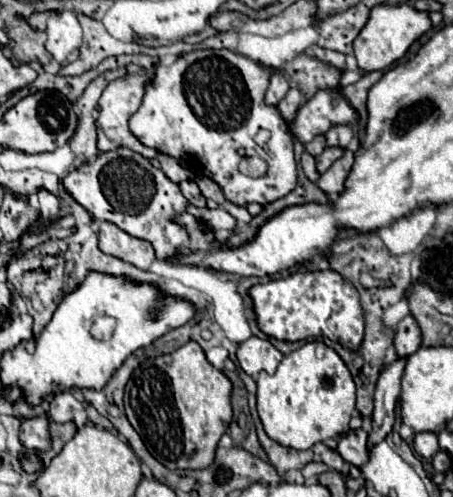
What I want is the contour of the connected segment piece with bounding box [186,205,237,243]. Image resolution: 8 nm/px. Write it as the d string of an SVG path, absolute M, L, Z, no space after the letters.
M189 205L186 211L192 214L196 219L210 226L215 233L216 239L220 243L224 243L229 238L225 237L225 234L233 230L237 225L237 220L221 208L198 208Z

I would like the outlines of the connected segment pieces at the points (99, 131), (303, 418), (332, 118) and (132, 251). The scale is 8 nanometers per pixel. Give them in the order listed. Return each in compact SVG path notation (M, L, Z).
M144 70L140 74L138 72L128 72L126 76L122 76L118 80L112 80L104 88L104 92L102 92L100 100L98 100L98 116L96 116L96 136L98 136L96 146L98 146L98 150L106 152L106 150L116 150L120 146L128 146L130 150L136 150L138 154L146 156L148 160L156 158L156 150L146 148L144 144L140 144L138 138L134 138L132 132L128 130L128 120L138 110L138 106L142 102L142 96L144 96L144 90L146 90L150 80L152 80L152 74L148 70Z
M314 340L286 354L274 374L260 372L256 398L266 434L286 448L306 450L348 428L356 408L356 386L342 358L322 340Z
M326 88L318 90L298 108L298 114L294 116L294 122L288 124L288 130L296 136L296 140L308 144L314 136L326 134L326 130L336 124L352 124L352 118L356 120L358 114L338 88Z
M102 222L98 228L98 240L100 240L100 250L116 256L124 262L130 262L142 270L148 270L150 264L154 262L154 248L150 242L134 238L114 226L112 222Z

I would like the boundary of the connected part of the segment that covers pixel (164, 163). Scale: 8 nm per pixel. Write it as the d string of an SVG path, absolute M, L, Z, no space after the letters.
M158 154L156 160L158 160L160 168L166 172L166 176L168 176L170 180L174 180L174 182L182 182L182 180L186 180L188 170L186 170L186 166L182 166L176 158L170 158L168 154Z

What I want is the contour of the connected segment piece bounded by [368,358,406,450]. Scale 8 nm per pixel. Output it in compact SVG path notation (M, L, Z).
M400 358L392 366L380 372L376 394L374 394L374 412L372 412L372 432L368 436L368 450L380 444L394 426L394 408L400 396L400 378L406 360Z

